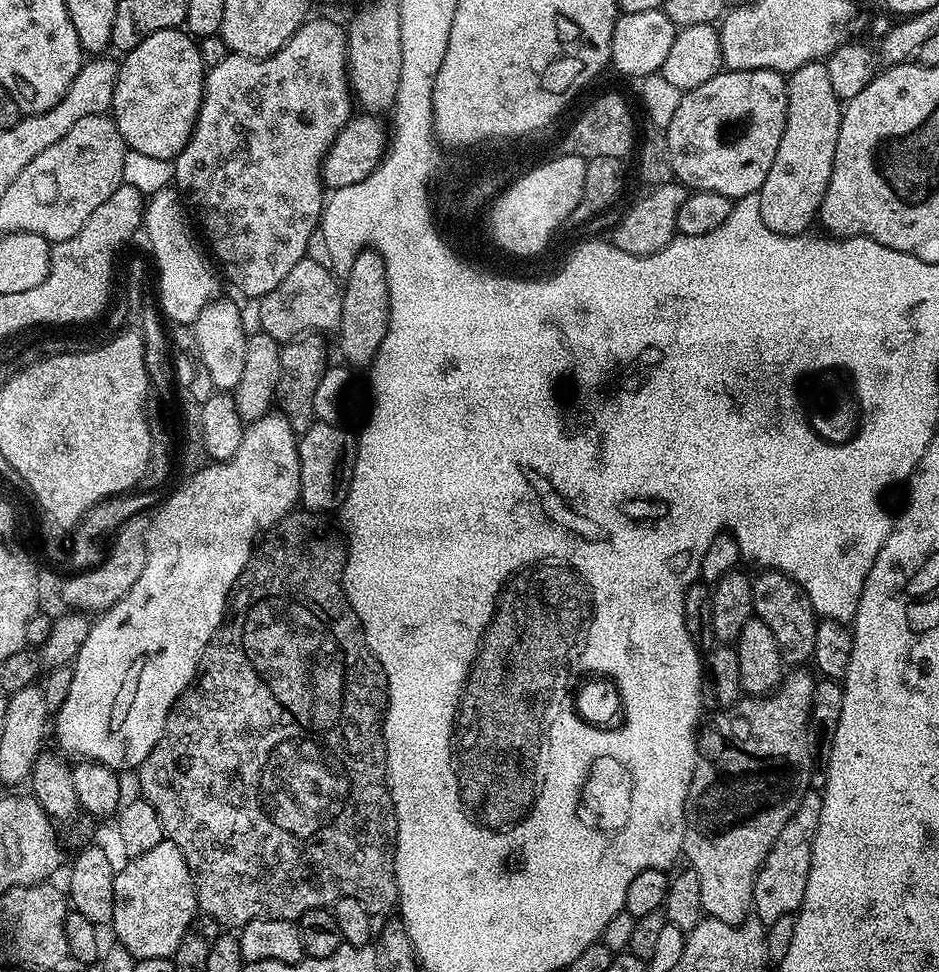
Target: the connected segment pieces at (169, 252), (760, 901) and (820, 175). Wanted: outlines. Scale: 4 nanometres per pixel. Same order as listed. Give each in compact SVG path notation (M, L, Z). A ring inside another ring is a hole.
M169 186L151 193L142 221L143 231L148 231L148 240L152 243L156 268L160 271L159 307L169 321L172 319L174 323L186 326L191 325L198 318L199 312L217 295L216 276L212 273L213 261L202 247L198 236L196 241L196 236L188 225L187 215L189 216L189 213L181 193L175 187Z
M809 790L802 798L798 810L782 826L770 854L758 870L752 895L752 912L755 919L767 926L778 922L778 918L791 916L800 911L802 898L806 894L806 878L810 878L810 854L814 846L814 834L818 830L818 818L822 818L822 795Z
M827 63L798 66L798 70L787 73L786 79L786 126L778 154L770 165L770 174L766 174L766 182L762 182L758 195L762 222L783 236L799 236L807 233L812 223L817 223L822 198L830 186L842 101L834 94Z

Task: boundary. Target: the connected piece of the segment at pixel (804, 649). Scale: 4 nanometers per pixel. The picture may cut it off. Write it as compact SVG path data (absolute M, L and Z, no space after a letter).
M764 570L752 582L752 610L755 619L766 622L778 641L781 661L788 666L804 666L813 659L815 632L818 617L808 593L797 580L791 580L785 572Z

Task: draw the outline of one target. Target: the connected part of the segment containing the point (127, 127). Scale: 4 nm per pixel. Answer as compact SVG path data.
M180 28L158 30L154 34L147 36L138 46L134 46L134 50L126 53L120 64L120 73L118 74L118 82L114 86L114 98L112 99L112 107L110 109L112 120L118 126L118 134L122 134L125 145L127 145L131 151L137 152L138 154L147 154L150 158L166 158L167 160L175 161L176 157L180 155L181 150L186 146L188 139L192 136L192 131L196 125L196 119L200 113L202 98L204 97L205 75L206 69L202 62L199 43L197 43L193 37L189 36L187 31L181 30Z

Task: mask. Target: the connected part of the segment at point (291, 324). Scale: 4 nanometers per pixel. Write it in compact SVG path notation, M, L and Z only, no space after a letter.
M307 258L300 260L298 266L294 266L294 270L290 270L290 274L286 274L286 278L282 278L282 282L274 286L274 290L270 290L270 294L259 297L259 331L270 334L270 338L281 342L291 342L317 330L321 333L335 333L342 318L344 294L341 281L336 281L328 271L329 265L319 264Z

